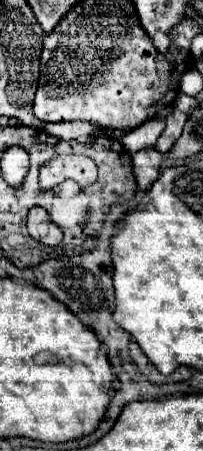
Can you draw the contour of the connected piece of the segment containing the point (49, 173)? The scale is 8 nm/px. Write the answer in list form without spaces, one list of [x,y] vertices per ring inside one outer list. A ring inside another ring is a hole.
[[[64,155],[42,165],[40,185],[44,189],[56,187],[64,179],[74,179],[80,187],[92,185],[96,181],[96,163],[84,155]]]

